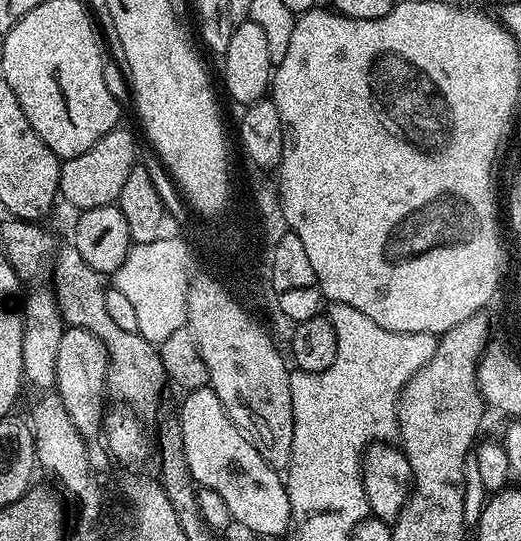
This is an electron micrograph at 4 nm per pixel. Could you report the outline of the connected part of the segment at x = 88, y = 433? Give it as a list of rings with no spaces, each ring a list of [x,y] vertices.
[[[66,327],[57,352],[57,376],[55,377],[55,393],[58,395],[65,412],[73,421],[78,434],[85,440],[92,440],[102,433],[103,415],[107,408],[107,370],[108,352],[104,342],[91,332],[81,328]]]

